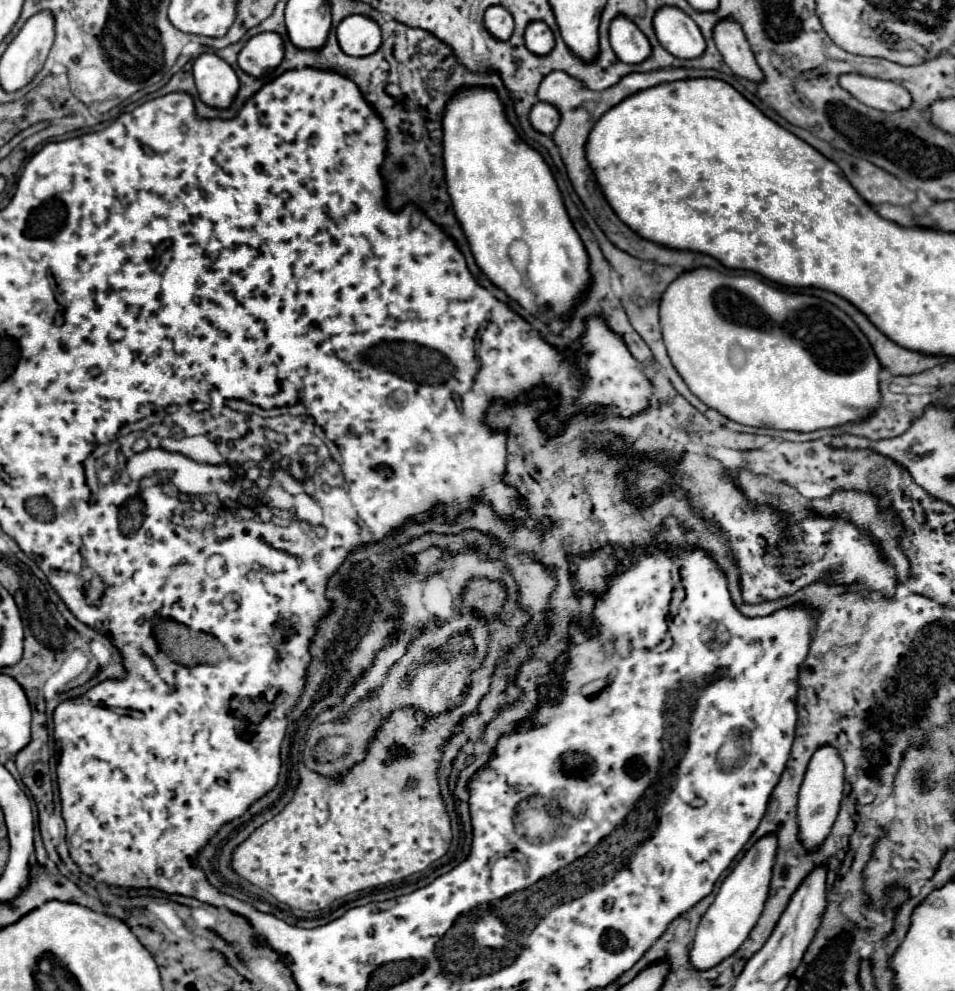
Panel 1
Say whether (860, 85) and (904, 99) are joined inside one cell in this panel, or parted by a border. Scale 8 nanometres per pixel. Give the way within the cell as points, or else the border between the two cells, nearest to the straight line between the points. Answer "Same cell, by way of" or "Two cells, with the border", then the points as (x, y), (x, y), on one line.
Same cell, by way of (882, 88)

